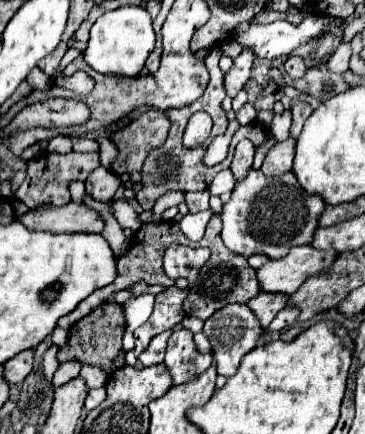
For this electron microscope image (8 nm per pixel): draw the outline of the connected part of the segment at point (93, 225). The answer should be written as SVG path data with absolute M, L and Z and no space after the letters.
M69 202L65 206L41 204L18 218L29 230L47 230L51 234L63 232L95 232L103 230L103 220L85 204Z

